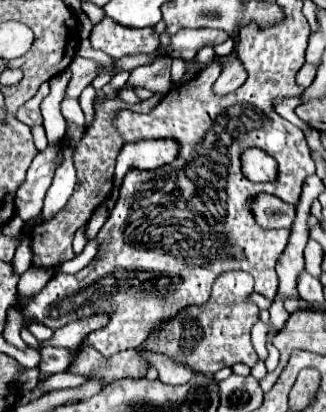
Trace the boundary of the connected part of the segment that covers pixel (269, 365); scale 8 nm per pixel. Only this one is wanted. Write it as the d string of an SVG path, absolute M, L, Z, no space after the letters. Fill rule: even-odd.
M270 332L267 336L267 349L268 349L268 357L265 360L265 365L268 372L274 371L279 362L279 351L273 347L272 338L275 336L277 332Z

